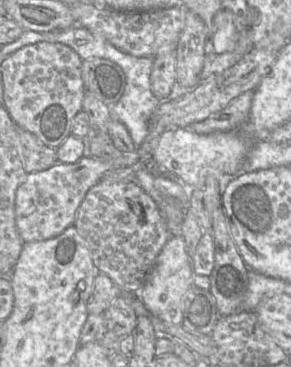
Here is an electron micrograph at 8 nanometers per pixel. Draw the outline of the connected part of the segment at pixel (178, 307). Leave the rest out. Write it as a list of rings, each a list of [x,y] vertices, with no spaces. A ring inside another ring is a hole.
[[[181,235],[171,236],[140,288],[139,298],[151,315],[172,325],[182,325],[186,295],[194,285],[194,276],[191,256],[186,250],[185,241]]]

